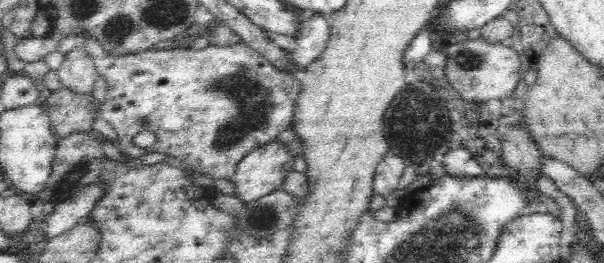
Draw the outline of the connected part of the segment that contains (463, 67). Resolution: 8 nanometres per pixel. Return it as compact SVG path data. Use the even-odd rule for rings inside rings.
M495 17L487 25L479 28L479 38L475 41L467 39L457 45L449 45L447 49L447 79L451 87L465 99L473 103L483 103L489 99L504 99L515 96L517 83L523 77L523 72L519 69L519 54L512 48L503 46L501 41L507 37L514 38L514 28L511 23L501 17Z

